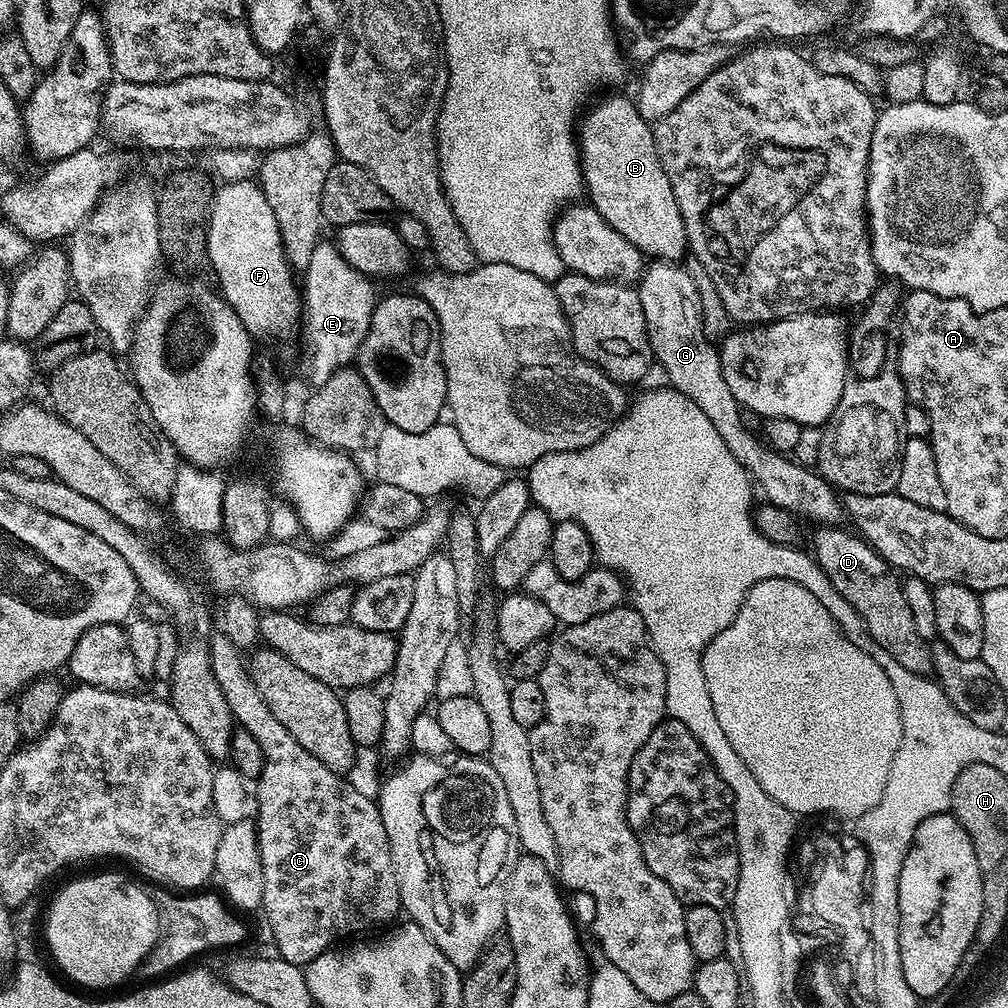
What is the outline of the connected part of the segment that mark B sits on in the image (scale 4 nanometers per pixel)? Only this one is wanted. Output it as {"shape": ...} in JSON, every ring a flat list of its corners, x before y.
{"shape":[[612,96,601,104,593,103,579,121,580,169,584,172,586,196,598,214,626,242,634,242,645,257,676,262,688,252,682,210,678,210,678,198,674,198,670,178,662,170,653,125,628,100]]}

